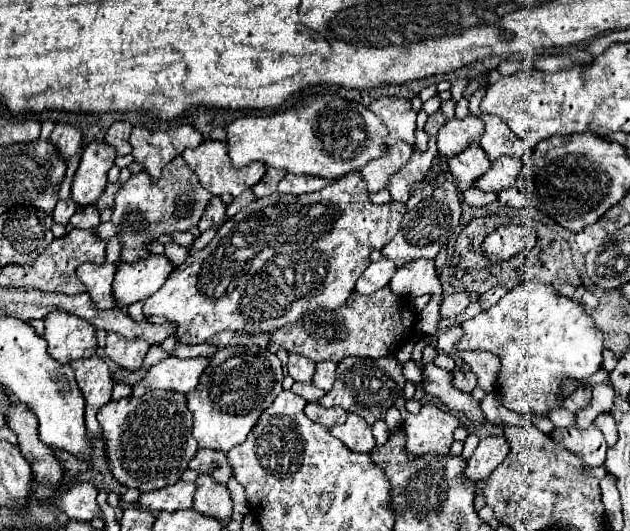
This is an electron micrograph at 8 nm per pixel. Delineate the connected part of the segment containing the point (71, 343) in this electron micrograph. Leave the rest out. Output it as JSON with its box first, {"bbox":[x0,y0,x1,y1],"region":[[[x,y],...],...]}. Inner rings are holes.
{"bbox":[45,309,95,363],"region":[[[55,309],[45,319],[45,339],[49,343],[49,355],[59,363],[83,359],[95,355],[95,329],[91,323]]]}

